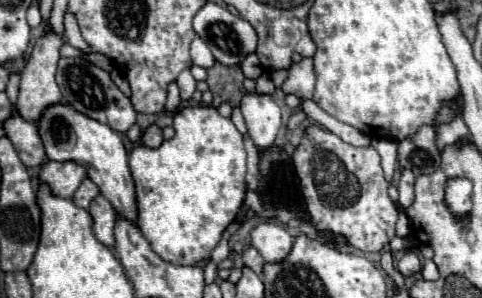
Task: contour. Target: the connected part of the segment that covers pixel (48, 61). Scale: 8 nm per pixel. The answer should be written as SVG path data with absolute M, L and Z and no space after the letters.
M54 31L48 33L48 35L42 35L36 41L34 51L32 51L32 55L30 55L24 71L20 73L22 79L20 79L20 95L18 95L16 107L18 107L20 115L26 121L30 121L30 123L36 123L36 119L40 119L40 115L44 113L44 107L50 107L52 103L60 103L62 101L62 93L60 93L60 89L56 85L56 79L54 79L54 75L56 75L56 63L60 59L58 51L60 51L62 43L64 43L62 37L56 35Z

